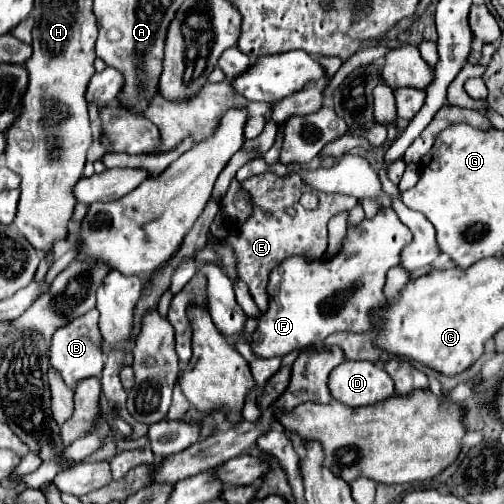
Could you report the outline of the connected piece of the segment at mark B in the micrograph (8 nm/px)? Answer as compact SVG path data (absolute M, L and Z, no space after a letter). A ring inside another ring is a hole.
M96 308L85 313L83 316L78 317L67 323L63 327L57 329L57 333L53 335L51 341L51 349L49 349L49 359L51 365L55 369L59 369L63 381L73 389L81 379L87 377L95 377L101 373L103 363L105 363L105 353L101 351L103 339L99 335L99 312Z

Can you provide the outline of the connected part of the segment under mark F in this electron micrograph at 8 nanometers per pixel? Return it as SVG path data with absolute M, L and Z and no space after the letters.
M379 209L375 217L349 227L341 249L329 259L307 259L293 255L275 267L269 275L269 309L259 311L247 285L235 283L237 303L247 317L257 319L251 349L257 357L283 357L295 349L323 347L325 337L341 331L367 333L375 329L371 311L387 307L383 297L385 273L401 265L401 251L411 243L411 231L399 221L393 209Z

